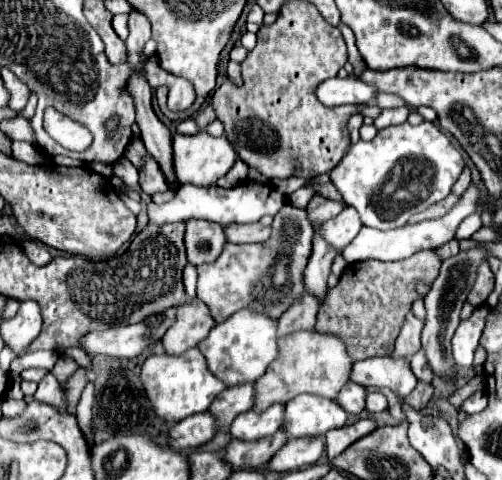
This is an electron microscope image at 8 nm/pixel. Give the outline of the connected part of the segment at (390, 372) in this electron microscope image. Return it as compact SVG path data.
M380 356L380 358L366 358L360 362L354 362L352 366L352 382L364 386L364 388L390 388L400 398L404 394L410 394L410 388L416 386L416 378L410 370L410 362L406 358L392 358L392 356Z

